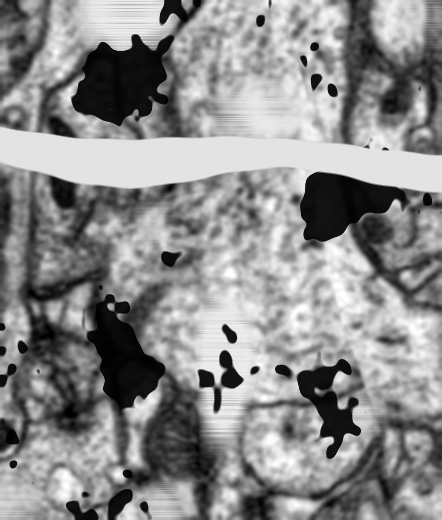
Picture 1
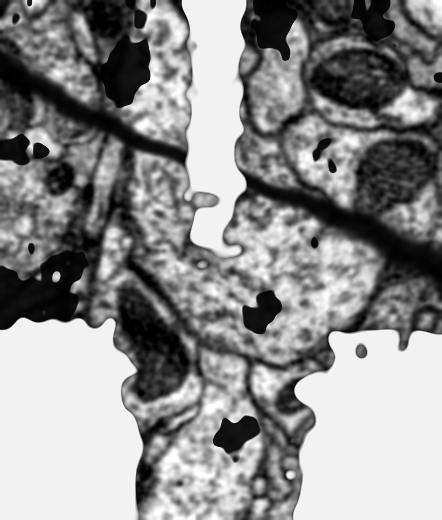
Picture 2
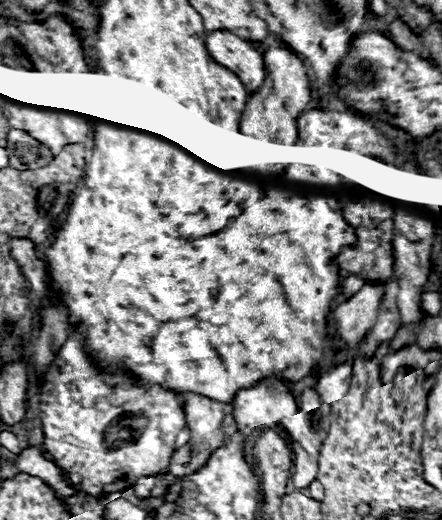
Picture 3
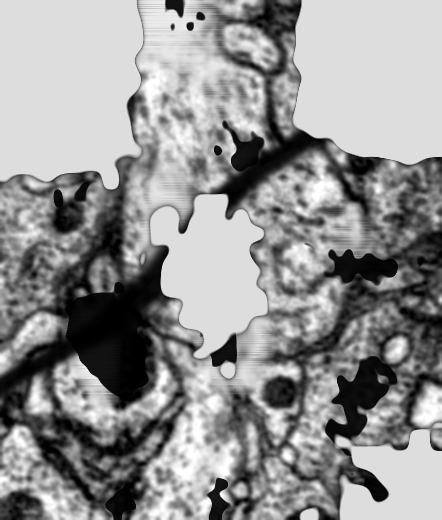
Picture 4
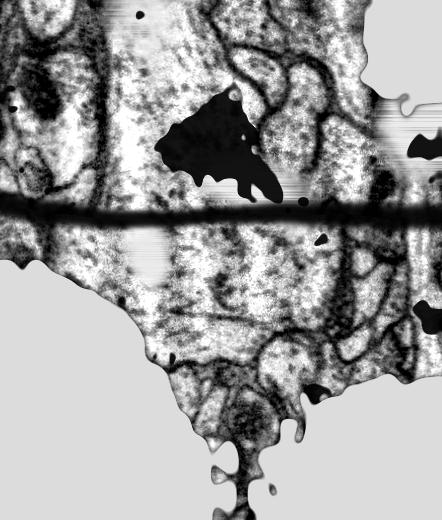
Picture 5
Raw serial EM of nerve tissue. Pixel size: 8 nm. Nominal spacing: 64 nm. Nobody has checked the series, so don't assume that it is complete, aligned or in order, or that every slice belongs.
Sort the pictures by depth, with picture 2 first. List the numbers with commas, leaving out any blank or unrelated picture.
2, 4, 3, 5, 1

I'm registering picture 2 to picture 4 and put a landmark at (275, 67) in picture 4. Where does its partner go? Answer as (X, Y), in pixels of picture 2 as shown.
(257, 74)

